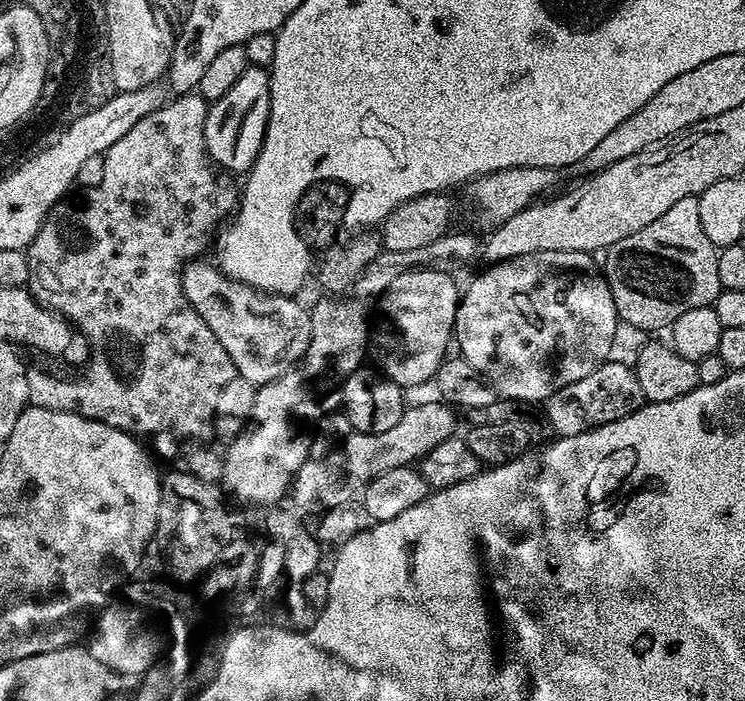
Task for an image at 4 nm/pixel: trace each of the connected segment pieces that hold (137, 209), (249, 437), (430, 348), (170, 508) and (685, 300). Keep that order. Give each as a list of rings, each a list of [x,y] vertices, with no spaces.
[[[198,94],[177,96],[169,104],[163,104],[158,110],[146,114],[142,122],[134,122],[134,126],[130,126],[130,130],[126,130],[126,134],[122,134],[122,138],[118,138],[118,142],[114,142],[114,146],[110,146],[107,152],[103,153],[106,178],[102,178],[98,186],[81,191],[79,193],[80,204],[68,204],[69,202],[57,204],[52,209],[52,213],[44,219],[44,224],[38,230],[32,245],[26,249],[32,295],[47,308],[53,308],[60,315],[65,316],[88,339],[90,349],[88,363],[82,368],[84,376],[78,377],[77,380],[63,380],[62,377],[51,376],[48,372],[29,371],[29,405],[46,410],[73,412],[87,420],[97,420],[106,426],[114,426],[123,432],[131,432],[137,438],[149,436],[153,444],[151,447],[157,457],[174,455],[180,448],[180,440],[208,442],[208,439],[213,439],[218,397],[222,395],[226,382],[236,377],[236,367],[234,362],[230,362],[230,354],[222,350],[222,345],[217,338],[214,338],[213,331],[206,326],[206,322],[195,312],[194,306],[187,301],[180,281],[184,264],[189,260],[203,257],[205,255],[203,252],[207,248],[209,251],[214,240],[214,233],[221,227],[222,219],[220,218],[224,212],[231,213],[238,200],[237,189],[236,192],[232,188],[220,189],[216,185],[216,176],[212,173],[213,165],[210,163],[208,150],[204,146],[204,123],[208,117],[209,107],[209,101],[202,99]]]
[[[287,372],[257,387],[250,423],[227,445],[228,453],[223,453],[222,484],[240,504],[279,505],[289,495],[297,470],[310,459],[312,427],[317,427],[322,411],[301,372]]]
[[[434,270],[407,272],[388,287],[382,297],[382,308],[392,323],[393,336],[384,336],[380,344],[388,348],[381,354],[383,375],[405,390],[416,388],[435,377],[436,371],[449,355],[456,327],[458,288],[451,275]]]
[[[185,469],[161,477],[155,539],[160,544],[169,576],[177,583],[196,581],[216,564],[222,550],[235,539],[234,522],[214,488]]]
[[[695,196],[682,198],[682,202],[674,202],[662,218],[654,218],[650,226],[642,226],[638,234],[630,234],[630,238],[622,238],[622,242],[614,242],[604,253],[602,271],[604,281],[610,286],[610,294],[614,298],[616,315],[630,326],[638,326],[638,330],[655,334],[659,328],[671,329],[672,324],[686,310],[698,310],[715,305],[721,286],[718,282],[718,250],[706,238],[702,231],[702,222],[698,219],[698,199]]]

